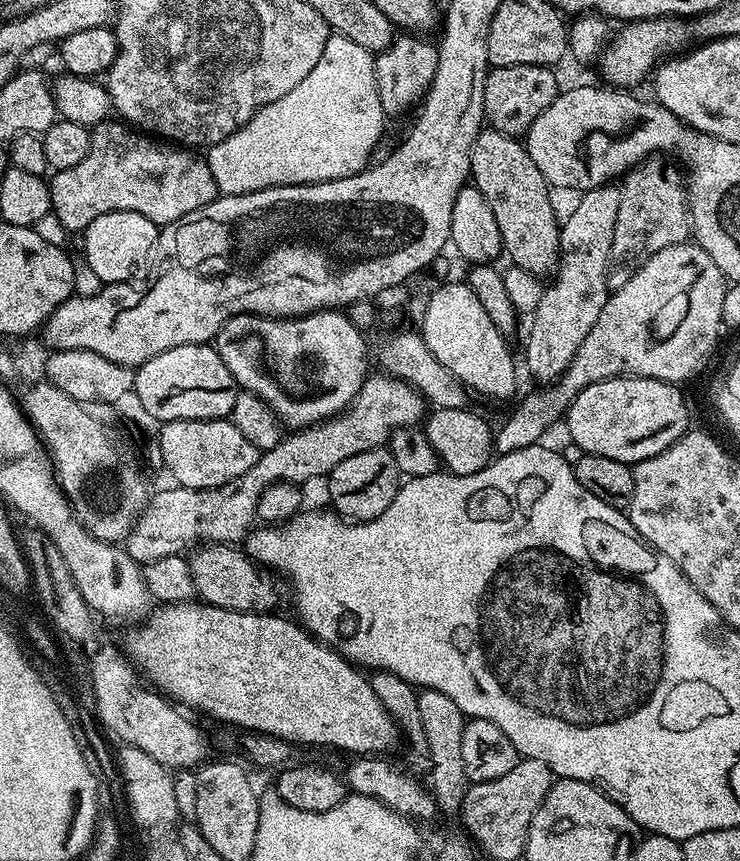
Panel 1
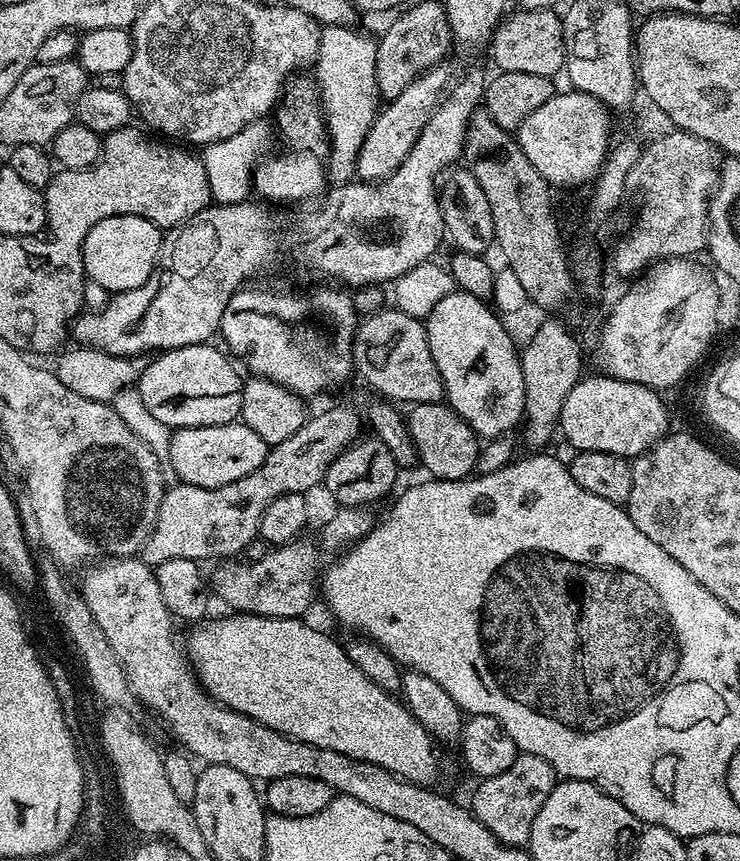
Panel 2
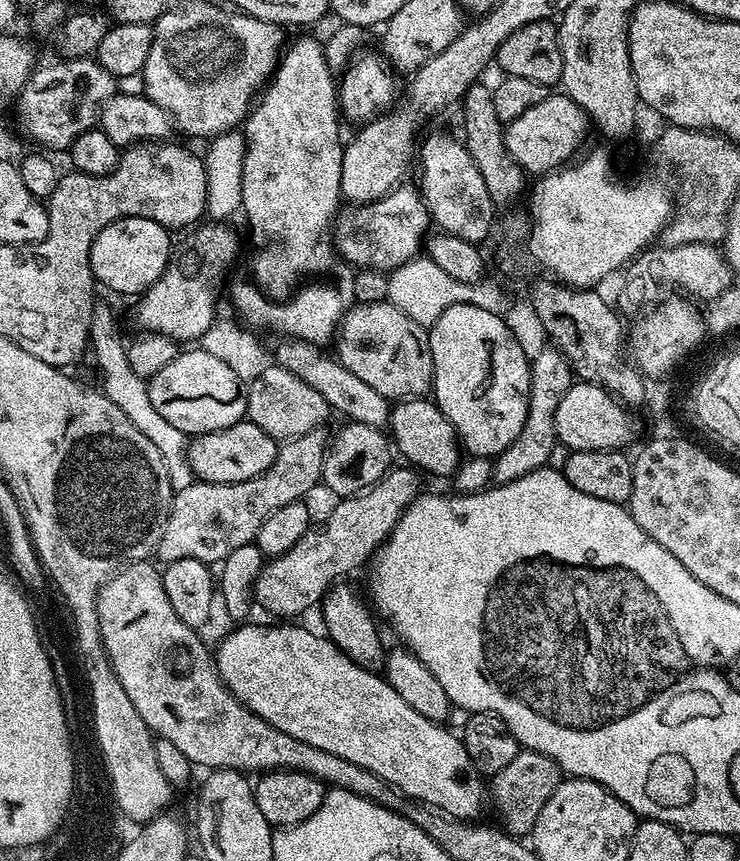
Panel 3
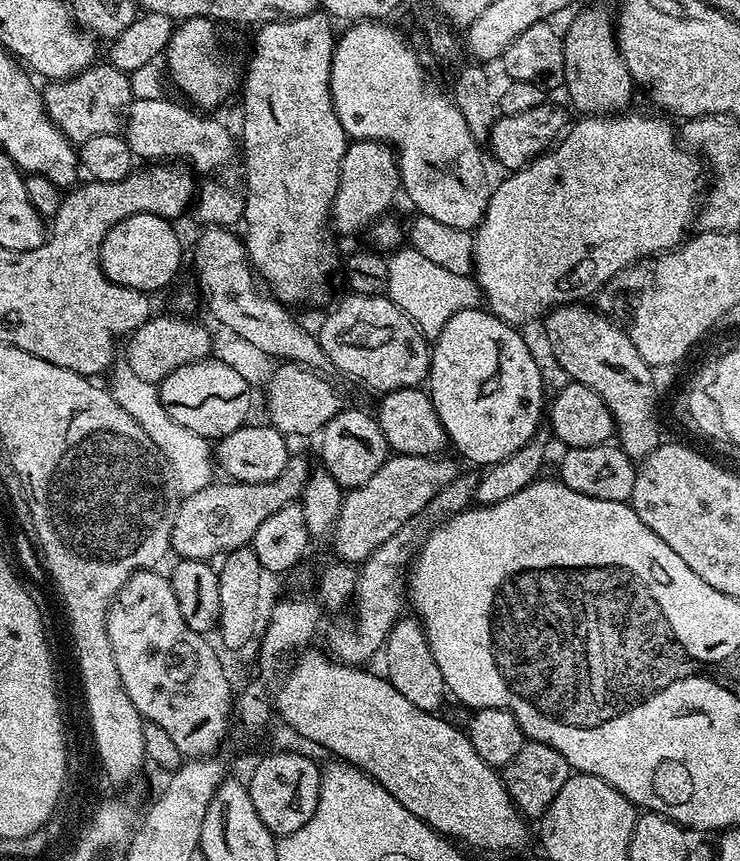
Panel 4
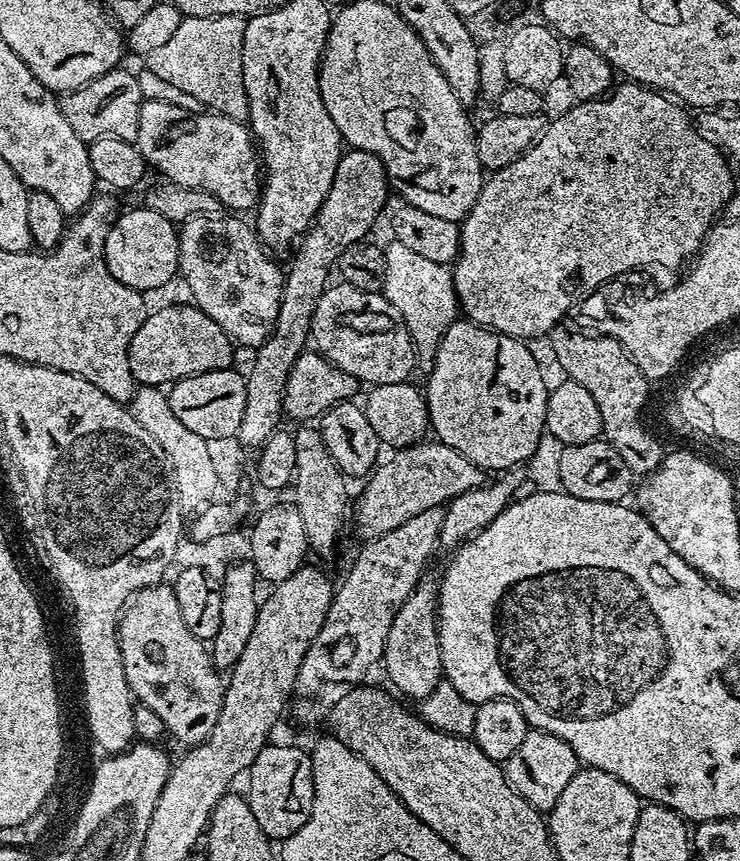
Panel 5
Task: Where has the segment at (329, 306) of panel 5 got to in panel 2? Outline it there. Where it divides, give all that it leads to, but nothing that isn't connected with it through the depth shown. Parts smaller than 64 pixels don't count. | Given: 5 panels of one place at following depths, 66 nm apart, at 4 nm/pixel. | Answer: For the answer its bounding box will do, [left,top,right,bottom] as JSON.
[352,306,445,406]

